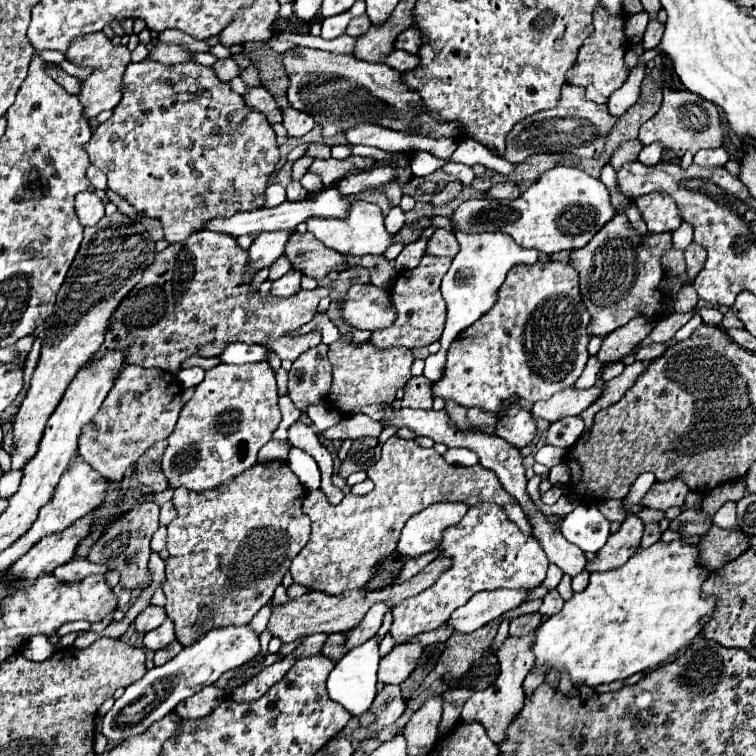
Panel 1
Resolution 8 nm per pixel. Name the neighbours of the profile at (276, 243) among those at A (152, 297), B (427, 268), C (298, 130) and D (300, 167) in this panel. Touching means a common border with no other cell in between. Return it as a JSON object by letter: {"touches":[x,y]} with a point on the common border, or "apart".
{"A":{"touches":[247,266]},"B":"apart","C":"apart","D":"apart"}

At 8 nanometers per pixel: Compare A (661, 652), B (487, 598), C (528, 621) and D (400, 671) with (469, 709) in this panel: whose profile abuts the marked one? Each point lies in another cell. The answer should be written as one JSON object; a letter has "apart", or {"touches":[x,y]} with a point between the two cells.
{"A":{"touches":[531,648]},"B":"apart","C":{"touches":[524,634]},"D":"apart"}

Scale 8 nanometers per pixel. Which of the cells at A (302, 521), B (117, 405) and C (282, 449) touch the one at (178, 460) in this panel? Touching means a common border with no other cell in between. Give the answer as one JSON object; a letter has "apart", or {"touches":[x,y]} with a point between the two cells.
{"A":{"touches":[219,485]},"B":{"touches":[176,422]},"C":{"touches":[260,448]}}

